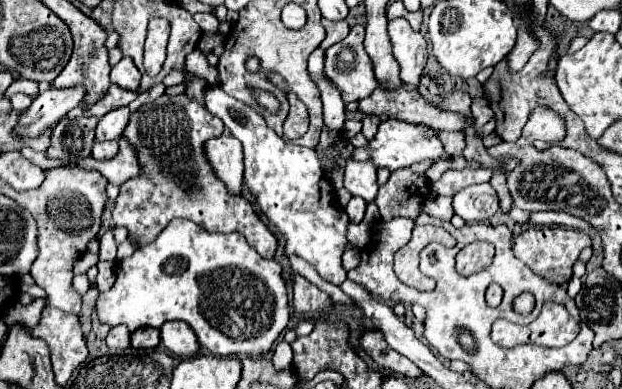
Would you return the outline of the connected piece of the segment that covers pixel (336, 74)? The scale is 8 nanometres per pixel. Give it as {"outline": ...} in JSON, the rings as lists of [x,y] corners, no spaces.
{"outline":[[[354,25],[350,35],[326,49],[326,75],[340,89],[344,103],[360,101],[380,87],[372,61],[364,51],[364,25]]]}

